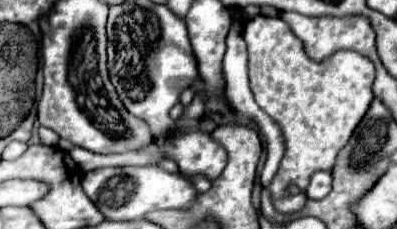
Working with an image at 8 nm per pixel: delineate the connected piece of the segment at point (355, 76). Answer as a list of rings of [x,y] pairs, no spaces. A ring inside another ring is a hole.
[[[279,16],[247,20],[245,42],[249,52],[249,86],[255,102],[281,126],[285,136],[285,156],[269,184],[273,204],[281,212],[295,212],[305,204],[305,190],[311,176],[317,170],[333,168],[337,152],[347,144],[355,126],[367,112],[375,66],[371,60],[351,50],[337,50],[322,62],[311,60],[305,54],[303,42]],[[291,184],[301,188],[299,196],[287,192]]]

